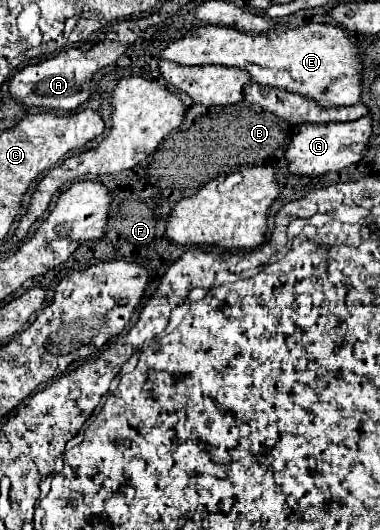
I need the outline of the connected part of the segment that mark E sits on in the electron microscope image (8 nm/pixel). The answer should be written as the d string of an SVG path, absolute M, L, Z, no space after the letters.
M307 23L295 29L279 29L259 35L219 25L193 27L181 39L171 41L159 53L159 59L181 65L223 65L243 69L251 75L251 81L259 85L309 97L323 107L349 107L355 105L361 95L359 51L341 27L327 23Z

